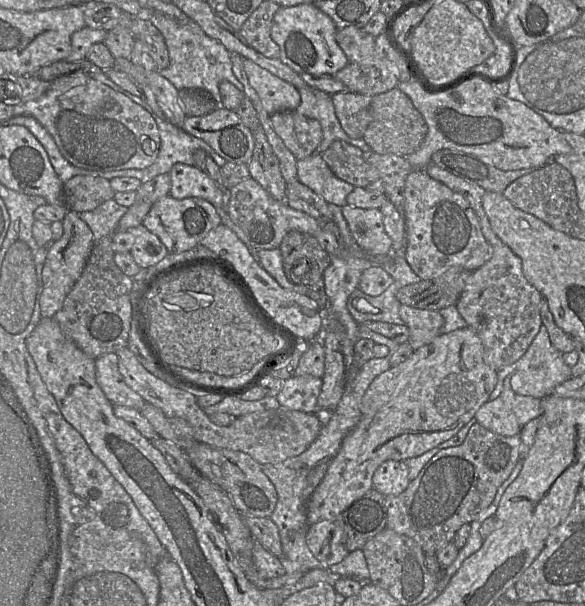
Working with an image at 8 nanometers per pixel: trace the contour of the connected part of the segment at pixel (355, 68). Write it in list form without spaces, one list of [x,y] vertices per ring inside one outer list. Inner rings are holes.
[[[348,26],[337,30],[336,42],[347,57],[347,64],[335,73],[334,77],[341,81],[350,92],[375,96],[397,87],[399,83],[398,69],[393,62],[376,55],[374,36],[362,28]]]

